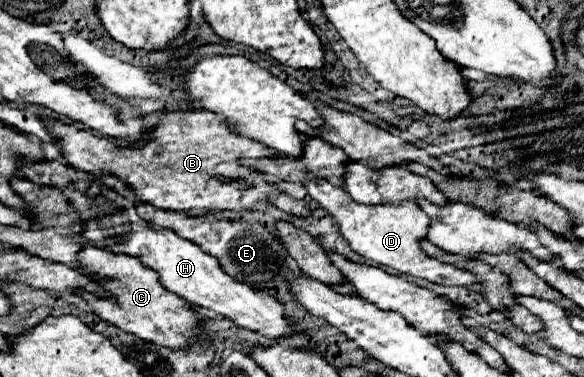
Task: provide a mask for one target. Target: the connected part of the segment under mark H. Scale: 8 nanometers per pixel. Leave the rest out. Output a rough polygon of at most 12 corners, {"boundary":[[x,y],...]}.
{"boundary":[[133,207],[83,239],[139,257],[161,285],[269,339],[301,333],[273,295]]}

